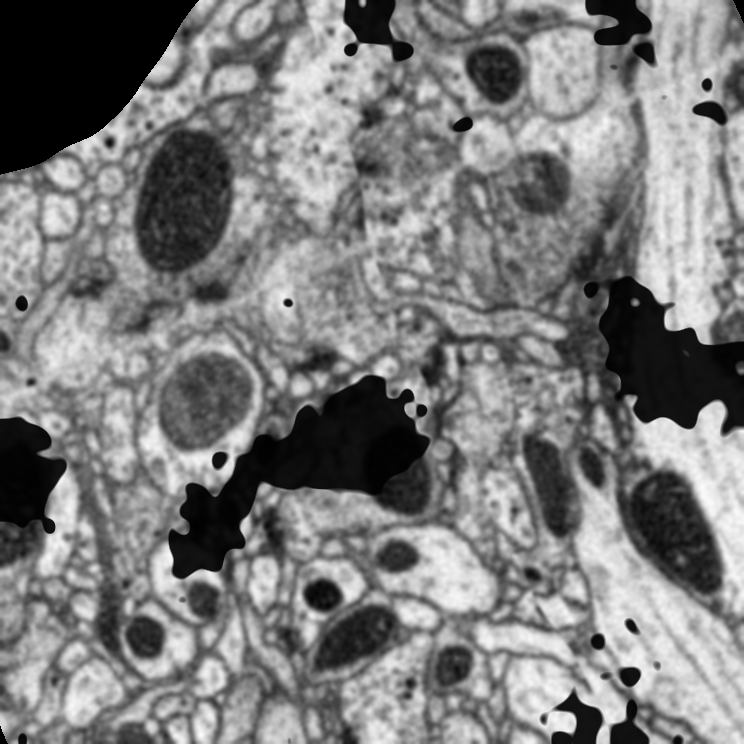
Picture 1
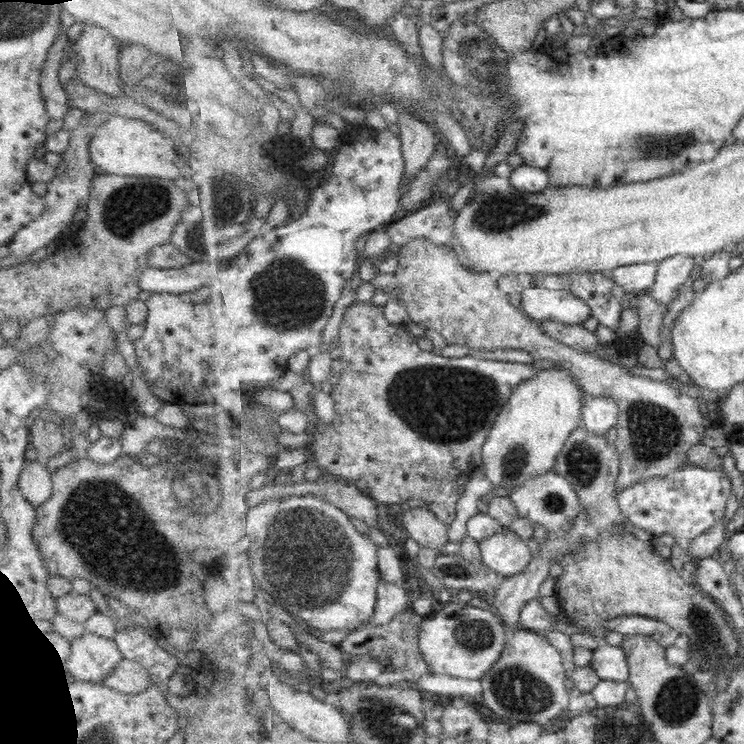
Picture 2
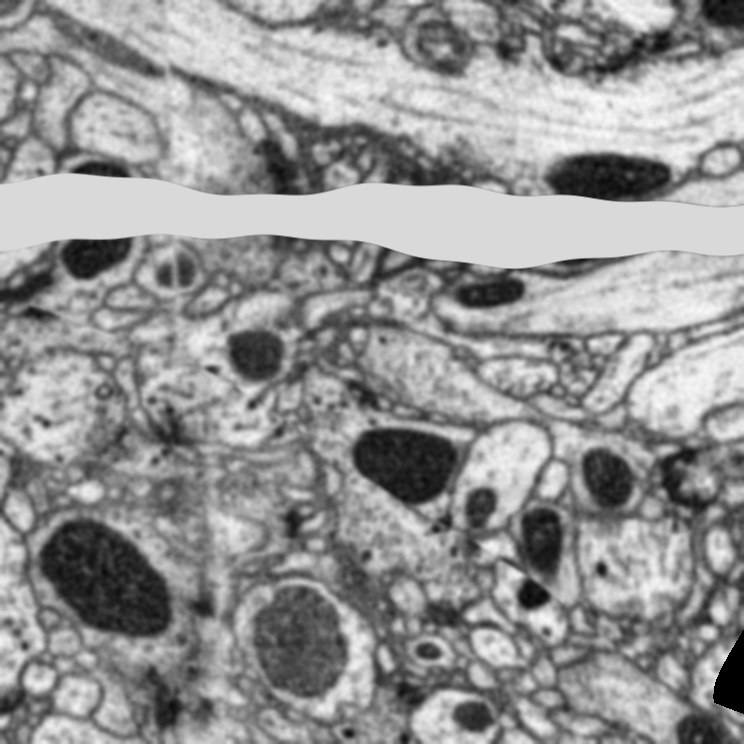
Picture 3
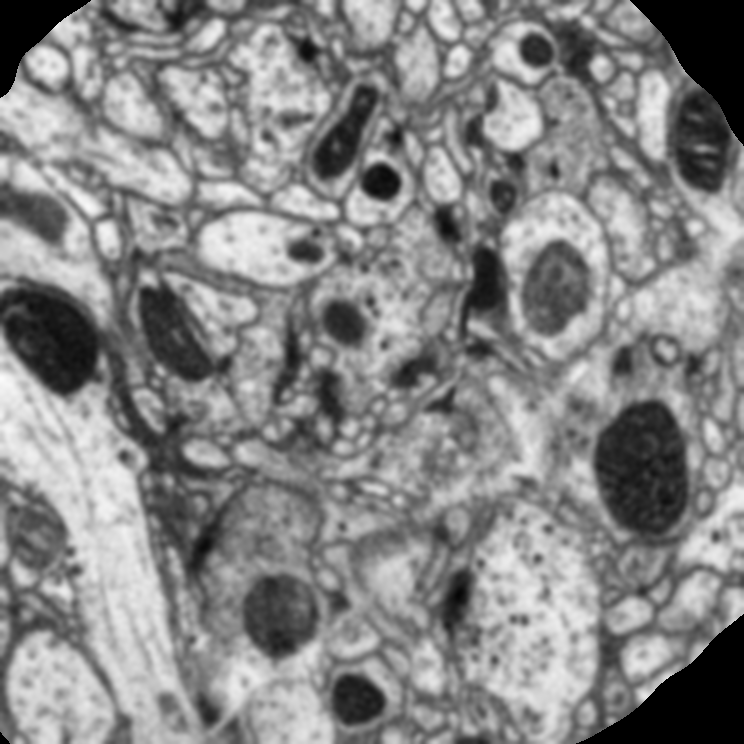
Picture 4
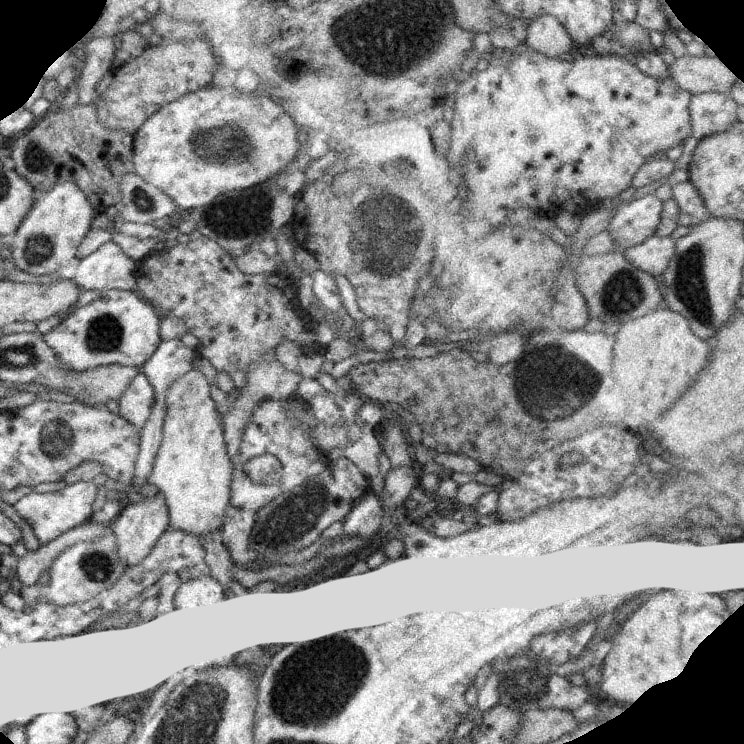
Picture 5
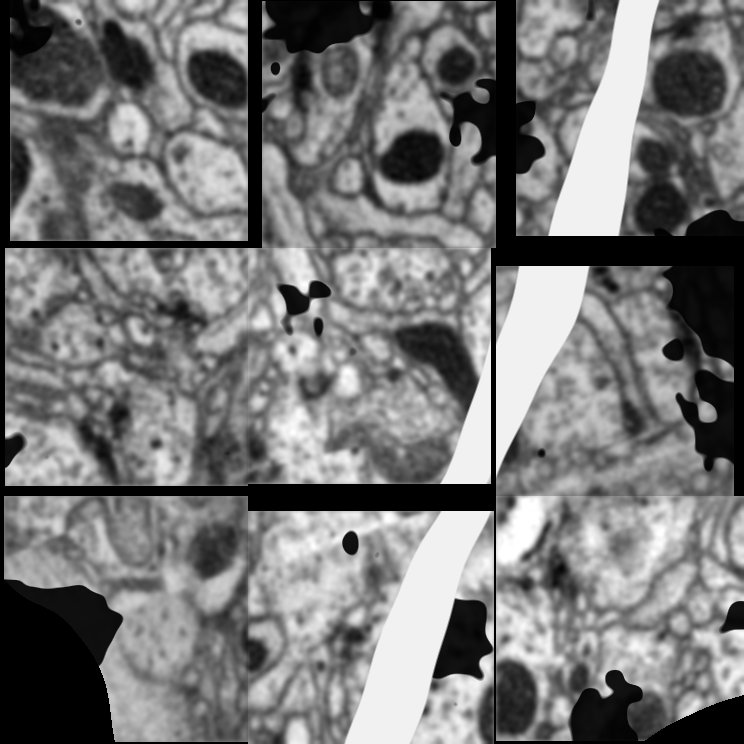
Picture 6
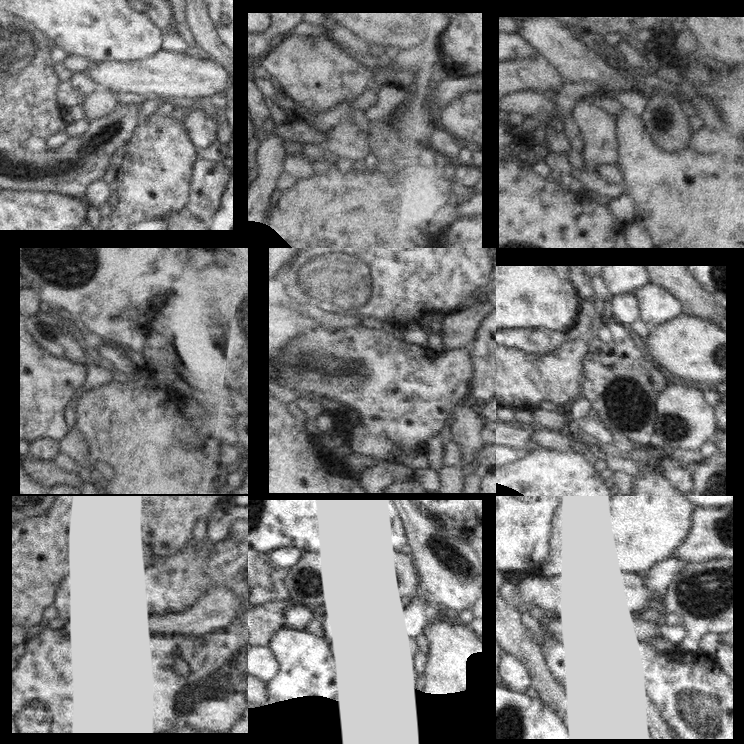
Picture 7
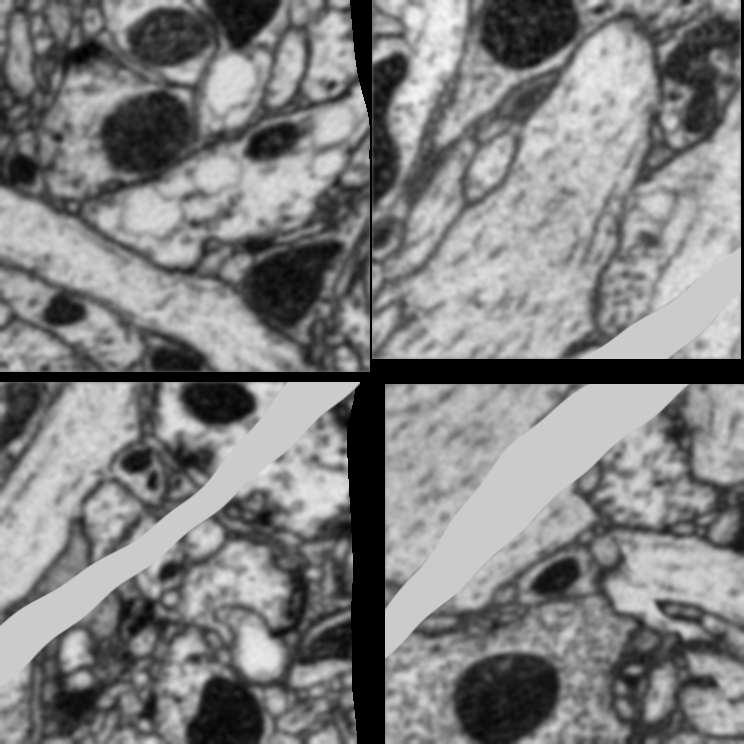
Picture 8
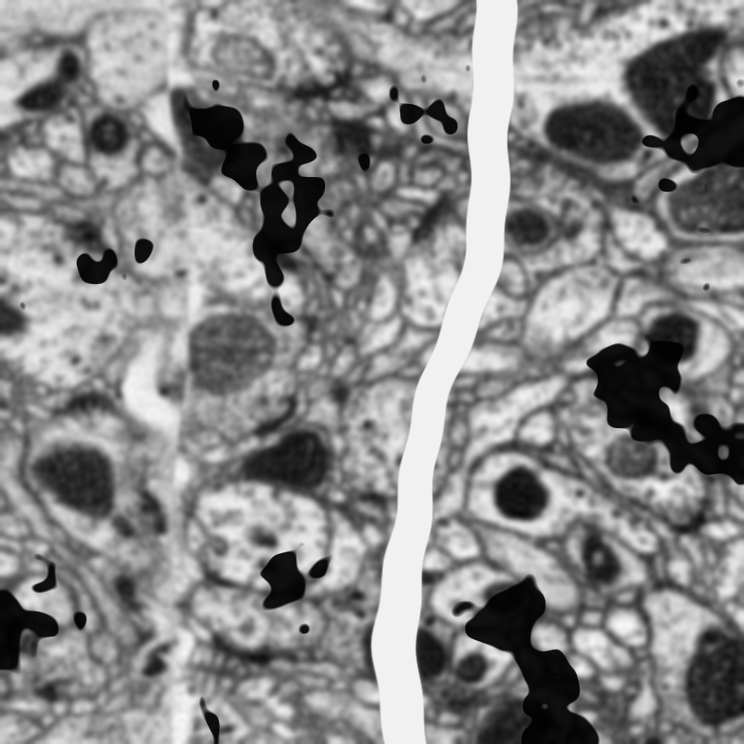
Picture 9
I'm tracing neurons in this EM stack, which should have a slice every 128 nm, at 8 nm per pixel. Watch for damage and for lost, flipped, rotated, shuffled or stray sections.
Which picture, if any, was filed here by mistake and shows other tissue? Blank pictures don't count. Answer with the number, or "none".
8

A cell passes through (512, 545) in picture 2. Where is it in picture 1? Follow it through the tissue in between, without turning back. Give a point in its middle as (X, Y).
(264, 581)

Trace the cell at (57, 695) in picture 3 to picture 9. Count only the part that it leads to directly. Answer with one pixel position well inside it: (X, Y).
(44, 599)

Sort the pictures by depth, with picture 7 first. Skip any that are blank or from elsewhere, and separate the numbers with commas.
7, 6, 9, 5, 4, 1, 3, 2

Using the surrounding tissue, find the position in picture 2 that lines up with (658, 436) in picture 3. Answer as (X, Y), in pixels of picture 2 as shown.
(694, 379)

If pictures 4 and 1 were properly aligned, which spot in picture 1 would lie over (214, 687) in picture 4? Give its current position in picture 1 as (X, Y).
(623, 135)

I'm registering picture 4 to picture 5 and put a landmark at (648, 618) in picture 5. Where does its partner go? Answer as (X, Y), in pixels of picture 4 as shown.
(83, 680)

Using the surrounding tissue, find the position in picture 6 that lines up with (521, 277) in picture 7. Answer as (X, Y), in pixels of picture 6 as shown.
(555, 376)

